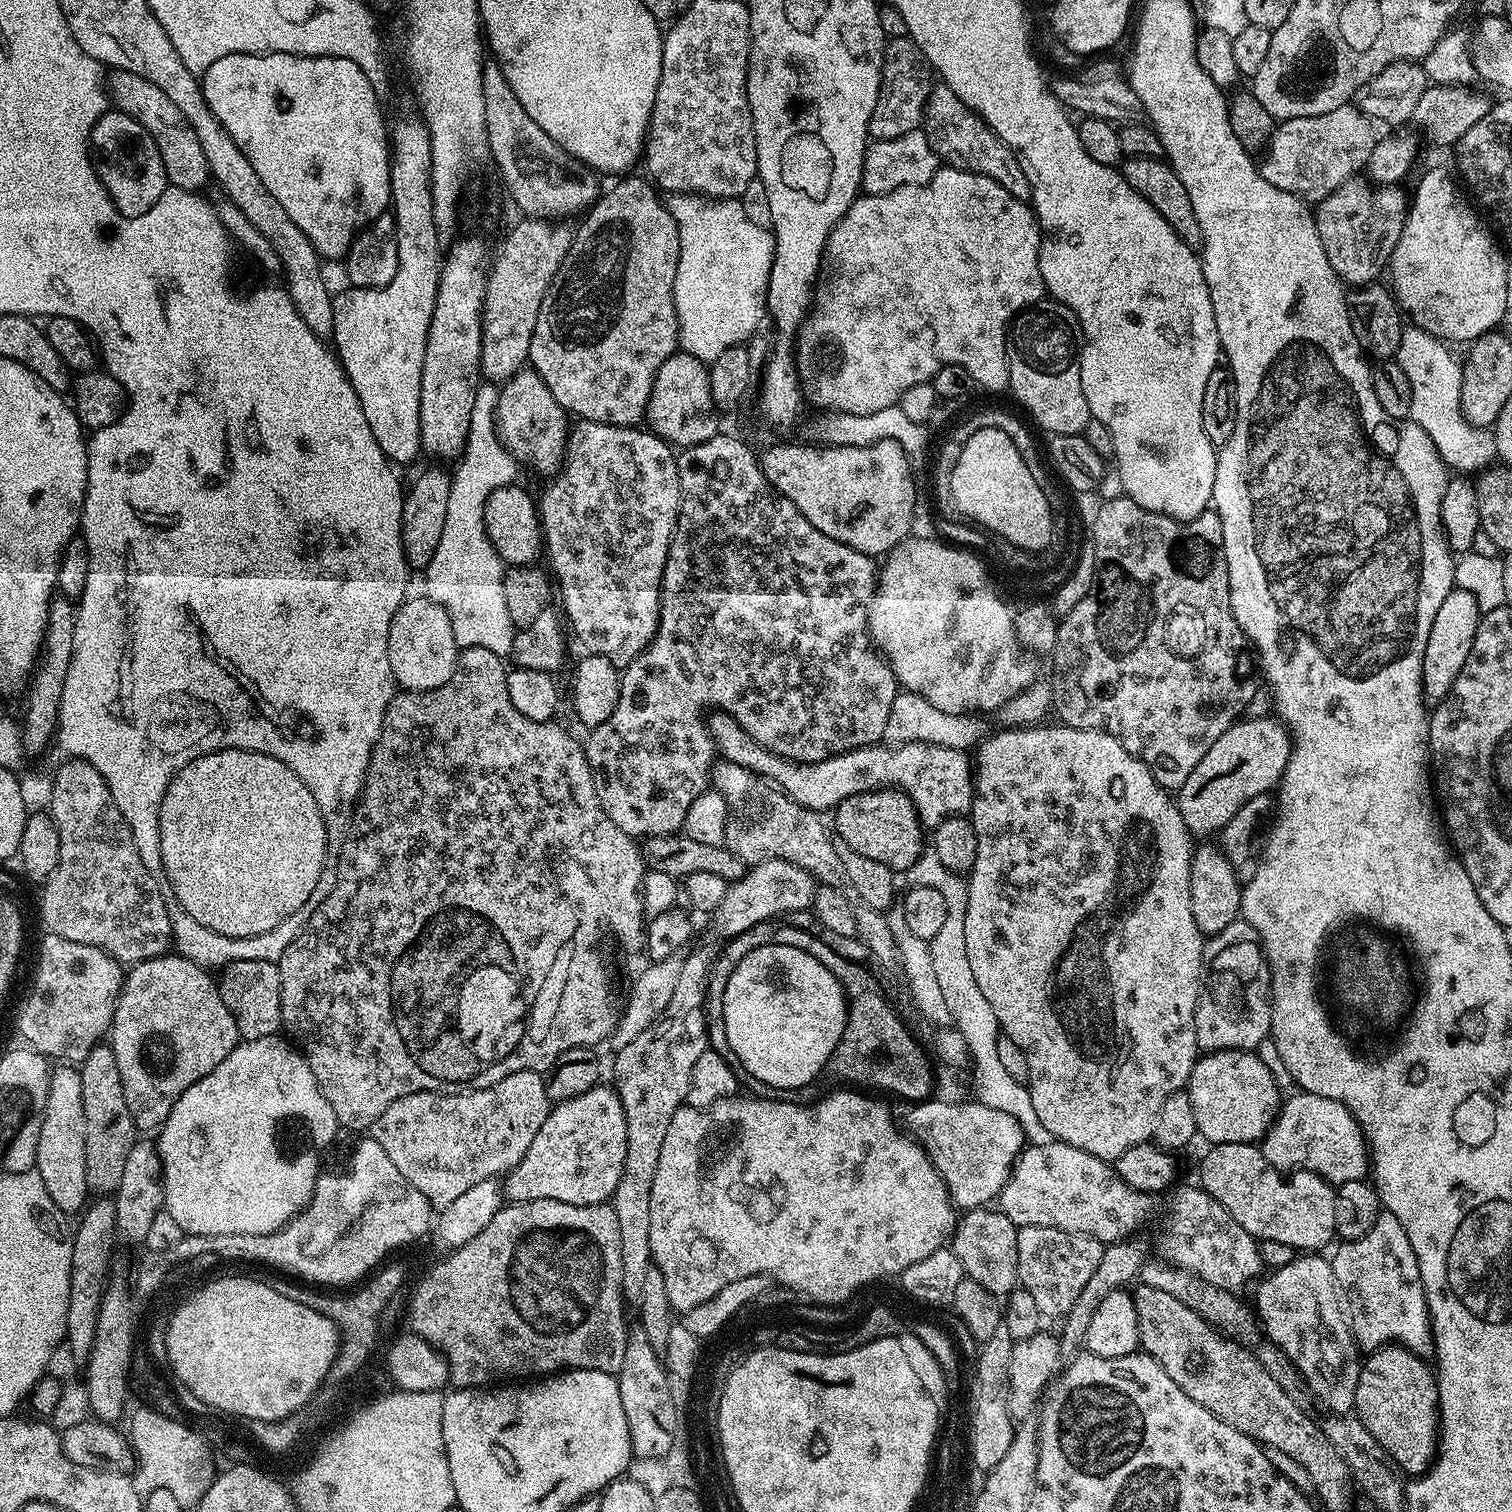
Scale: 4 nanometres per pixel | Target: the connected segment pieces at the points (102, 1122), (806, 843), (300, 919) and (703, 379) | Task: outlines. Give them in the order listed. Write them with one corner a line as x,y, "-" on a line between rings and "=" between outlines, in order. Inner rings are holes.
101,1042
78,1065
82,1084
82,1114
86,1126
86,1186
89,1193
100,1198
113,1195
122,1182
122,1169
130,1150
138,1143
138,1129
126,1106
118,1062
114,1062
111,1043
-
137,1135
137,1136
136,1136
=
726,759
715,765
710,784
728,804
723,847
729,848
737,858
752,866
768,859
786,859
805,868
823,887
844,888
847,885
840,848
832,845
833,837
830,832
828,837
820,821
821,813
794,802
764,777
755,776
750,770
=
174,898
168,900
168,914
175,951
200,968
223,970
230,962
239,960
261,960
276,964
282,958
286,946
290,946
290,942
294,942
296,935
304,929
310,912
307,907
299,908
294,914
282,918
282,922
274,926
274,930
266,930
266,934
254,934
250,938
230,938
226,934
206,930
206,926
202,926
202,922
194,922
194,918
190,918
190,914
186,914
186,910
182,910
182,906
=
680,350
675,356
662,362
648,403
646,420
647,423
652,423
649,424
651,431
683,450
717,436
716,416
718,417
718,409
712,400
705,361

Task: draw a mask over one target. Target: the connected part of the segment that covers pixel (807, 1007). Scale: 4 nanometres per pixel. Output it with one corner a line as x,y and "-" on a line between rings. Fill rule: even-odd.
771,943
750,950
750,954
738,962
734,974
730,974
730,982
726,982
726,990
722,994
724,1033
730,1042
730,1050
734,1050
737,1065
770,1087
803,1089
803,1084
810,1083
820,1071
823,1073
827,1069
832,1058
834,1040
820,1036
820,1032
828,1032
832,1028
832,1020
824,1012
831,1008
840,1013
845,1011
846,996
844,1000
844,988
840,983
826,965
794,946

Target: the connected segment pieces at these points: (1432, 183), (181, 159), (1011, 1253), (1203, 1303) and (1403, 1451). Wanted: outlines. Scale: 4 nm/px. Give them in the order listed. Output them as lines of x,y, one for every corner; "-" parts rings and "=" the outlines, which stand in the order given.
1432,168
1417,182
1416,193
1410,196
1408,217
1404,219
1402,234
1392,251
1390,288
1397,305
1406,313
1407,319
1408,316
1412,319
1409,321
1415,327
1445,342
1471,342
1493,331
1503,321
1504,311
1508,308
1506,286
1510,283
1510,276
1503,250
1492,241
1487,226
1480,221
1481,213
1468,205
1469,197
1456,189
1457,181
1453,180
1442,169
=
112,70
106,76
106,95
111,107
117,112
124,112
138,126
142,126
148,131
148,135
154,138
154,146
164,163
164,174
167,183
173,188
183,188
186,192
196,192
203,189
209,183
210,173
206,154
202,154
202,142
198,142
198,134
186,122
186,114
154,86
154,82
146,82
138,74
=
992,1206
965,1211
950,1237
952,1253
962,1262
967,1279
986,1286
998,1298
1007,1297
1018,1284
1018,1226
=
1149,1261
1140,1269
1139,1281
1148,1286
1154,1287
1156,1290
1165,1291
1166,1294
1173,1295
1178,1302
1185,1303
1186,1306
1198,1313
1212,1327
1221,1331
1223,1335
1232,1337
1245,1347
1255,1348
1262,1336
1260,1333
1260,1324
1255,1311
1240,1302
1240,1296
1232,1292
1223,1291
1220,1287
1208,1284
1204,1280
1197,1278
1175,1265
1166,1262
=
1393,1342
1363,1357
1358,1374
1354,1415
1373,1434
1401,1473
1423,1474
1432,1463
1439,1443
1439,1404
1435,1371
1421,1356

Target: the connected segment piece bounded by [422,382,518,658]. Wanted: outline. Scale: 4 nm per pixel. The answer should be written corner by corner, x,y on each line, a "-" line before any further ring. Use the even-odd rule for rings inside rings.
481,383
478,394
474,394
474,410
470,410
470,434
468,435
468,447
463,456
459,457
455,465
456,472
452,476
452,489
450,490
450,506
448,507
449,517
472,515
471,528
466,521
460,520
455,523
442,526
442,539
438,542
438,550
430,558
430,562
422,569
424,576
423,591
434,602
438,602
450,614
450,626
454,630
454,638
461,649
482,646
486,650
494,650
504,658
509,655
512,639
516,637
517,629
512,627
510,622
510,610
506,610
506,598
500,587
502,584
501,573
484,573
484,548
486,552
486,537
484,535
484,507
494,490
513,483
517,479
516,468
518,462
511,452
500,440
496,429
496,407
500,397
500,388
495,383

